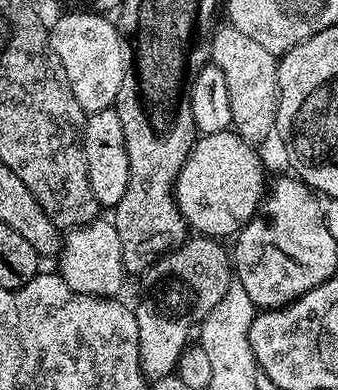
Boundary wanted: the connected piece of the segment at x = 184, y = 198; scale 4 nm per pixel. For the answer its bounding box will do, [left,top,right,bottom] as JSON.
[174,132,268,238]

